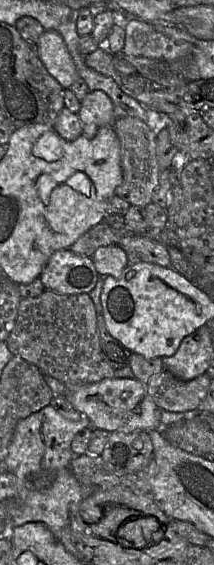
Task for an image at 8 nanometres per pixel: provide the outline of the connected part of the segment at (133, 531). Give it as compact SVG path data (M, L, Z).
M139 518L123 526L120 542L128 549L143 549L165 540L167 532L168 529L162 526L156 518Z

